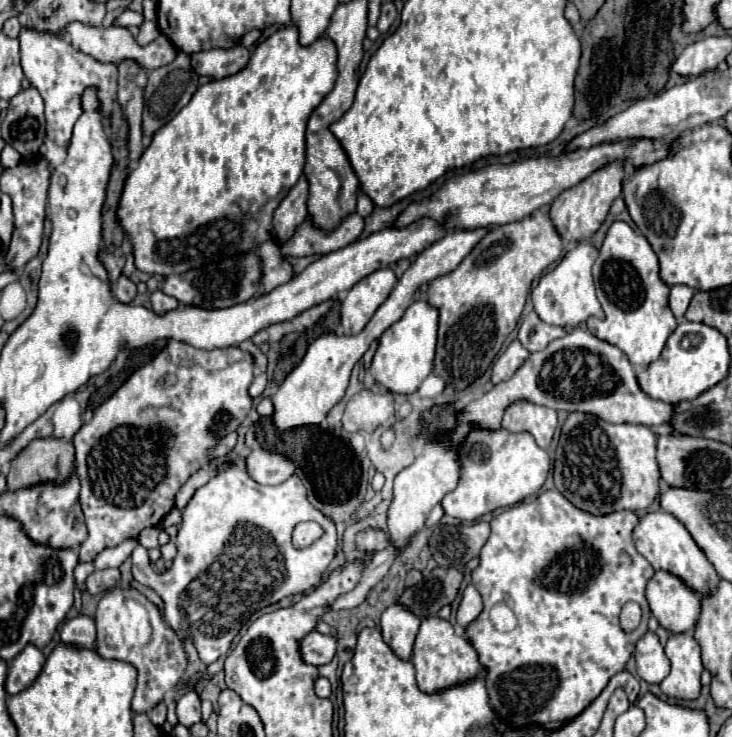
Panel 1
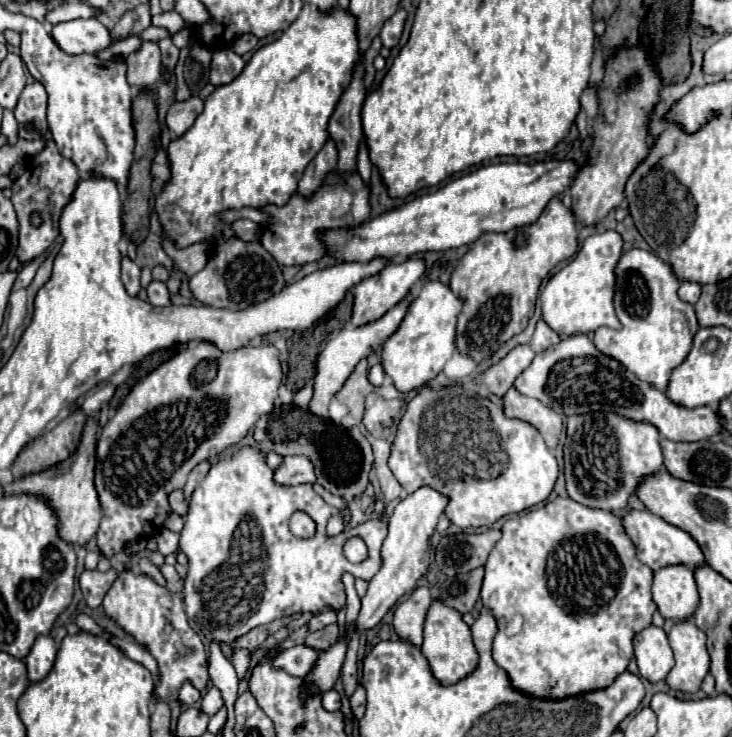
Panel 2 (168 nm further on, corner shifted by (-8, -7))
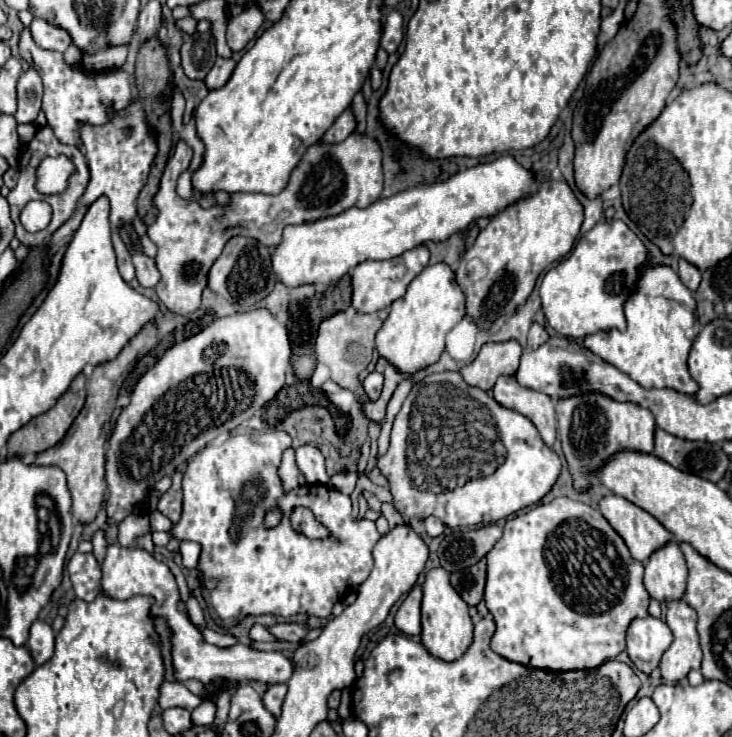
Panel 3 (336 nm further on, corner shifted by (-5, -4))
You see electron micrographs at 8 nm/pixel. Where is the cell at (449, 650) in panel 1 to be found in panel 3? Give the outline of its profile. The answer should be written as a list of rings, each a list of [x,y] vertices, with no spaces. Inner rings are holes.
[[[441,567],[429,569],[425,573],[421,623],[423,623],[421,643],[429,649],[431,655],[435,655],[435,657],[439,657],[443,661],[459,659],[473,641],[473,623],[471,623],[467,605],[461,599],[461,595],[451,587],[449,573],[445,569],[441,569]]]

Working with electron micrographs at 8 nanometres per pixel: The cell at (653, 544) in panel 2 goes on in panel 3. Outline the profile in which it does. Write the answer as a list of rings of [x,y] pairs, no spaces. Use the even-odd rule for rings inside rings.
[[[619,495],[601,497],[599,511],[623,537],[631,557],[637,561],[645,561],[653,551],[673,539],[673,535],[653,515]]]

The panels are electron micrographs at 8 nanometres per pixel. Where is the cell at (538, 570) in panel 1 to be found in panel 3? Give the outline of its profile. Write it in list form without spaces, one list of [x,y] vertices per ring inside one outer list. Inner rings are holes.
[[[557,497],[551,503],[541,503],[533,507],[527,513],[515,515],[513,519],[507,519],[503,537],[497,541],[497,545],[487,553],[487,587],[485,587],[485,603],[491,611],[497,631],[491,639],[491,649],[499,653],[501,657],[509,661],[523,663],[527,667],[537,669],[549,669],[549,671],[569,671],[569,669],[591,669],[607,659],[615,659],[625,649],[625,631],[629,627],[629,621],[635,617],[647,617],[649,607],[649,593],[643,585],[643,563],[635,561],[625,545],[625,541],[617,535],[617,531],[607,523],[607,519],[599,513],[599,509],[585,505],[581,501],[573,501],[569,497]]]

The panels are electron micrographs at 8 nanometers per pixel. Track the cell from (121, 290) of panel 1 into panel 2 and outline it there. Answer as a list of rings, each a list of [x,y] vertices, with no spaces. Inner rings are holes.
[[[122,258],[122,282],[130,296],[140,292],[140,268],[130,258]]]

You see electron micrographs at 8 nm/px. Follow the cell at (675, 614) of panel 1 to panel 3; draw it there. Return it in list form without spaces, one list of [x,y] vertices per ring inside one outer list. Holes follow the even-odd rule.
[[[667,541],[661,549],[653,551],[651,557],[643,563],[645,565],[645,589],[657,601],[673,601],[685,595],[685,581],[687,581],[687,565],[677,541]]]

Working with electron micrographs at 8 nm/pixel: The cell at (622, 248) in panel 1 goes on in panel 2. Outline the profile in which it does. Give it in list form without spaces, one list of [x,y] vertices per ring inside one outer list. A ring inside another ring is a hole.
[[[632,248],[624,252],[614,274],[614,308],[622,328],[598,328],[594,334],[594,344],[600,352],[616,358],[624,364],[624,368],[640,376],[640,380],[664,390],[668,386],[670,372],[686,358],[698,330],[694,308],[678,298],[678,278],[672,268],[650,250]]]

